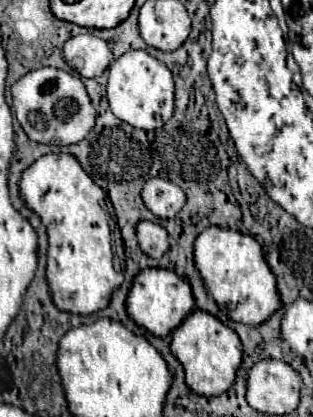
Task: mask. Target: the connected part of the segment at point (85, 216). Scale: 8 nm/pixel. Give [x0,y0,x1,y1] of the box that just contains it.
[20,153,124,315]

